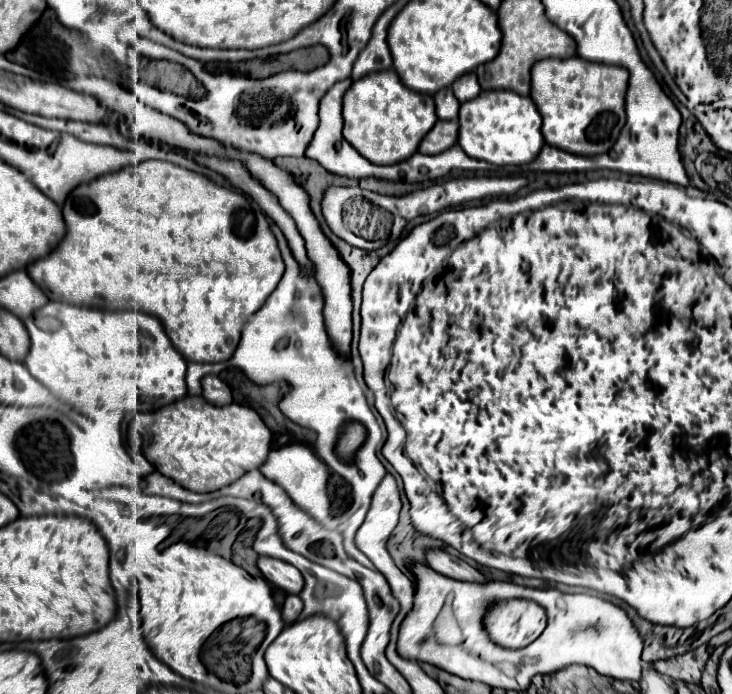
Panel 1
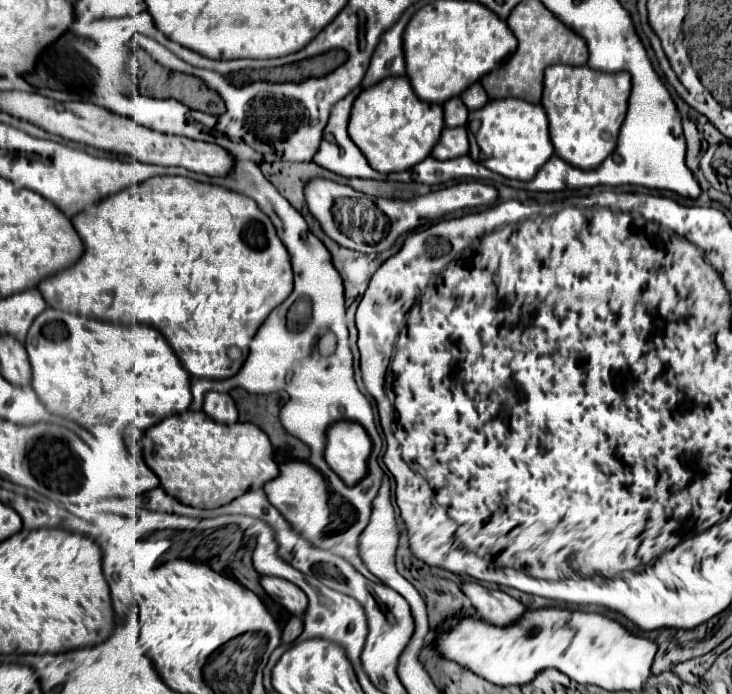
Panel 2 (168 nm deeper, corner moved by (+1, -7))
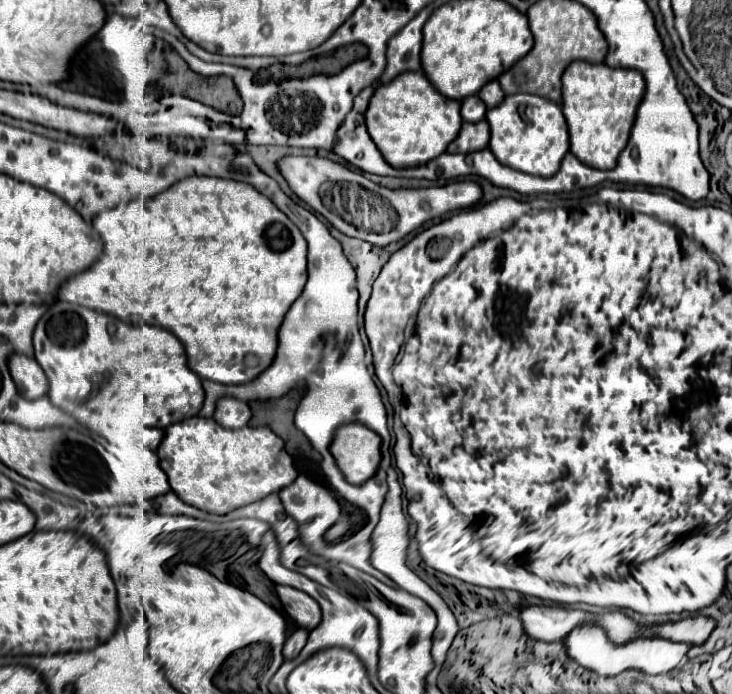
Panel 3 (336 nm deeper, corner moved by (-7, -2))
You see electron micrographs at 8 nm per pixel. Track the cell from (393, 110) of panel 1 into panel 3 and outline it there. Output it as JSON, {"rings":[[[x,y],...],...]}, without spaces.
{"rings":[[[423,70],[403,72],[389,84],[383,84],[371,96],[367,114],[367,132],[379,146],[379,152],[393,168],[421,166],[443,154],[449,142],[457,136],[463,118],[459,114],[459,100],[441,96]]]}

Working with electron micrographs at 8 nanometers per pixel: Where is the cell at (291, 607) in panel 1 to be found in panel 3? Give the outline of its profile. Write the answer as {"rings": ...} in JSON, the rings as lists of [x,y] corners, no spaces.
{"rings":[[[297,628],[297,630],[287,638],[285,648],[283,648],[283,656],[285,656],[285,658],[295,658],[295,656],[301,652],[301,648],[305,646],[307,636],[309,636],[309,632],[307,632],[307,630]]]}

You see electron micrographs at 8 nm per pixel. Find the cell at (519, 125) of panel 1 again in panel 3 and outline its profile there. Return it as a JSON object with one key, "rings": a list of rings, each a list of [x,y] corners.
{"rings":[[[505,96],[495,110],[487,110],[487,122],[491,126],[489,148],[503,166],[547,178],[559,170],[563,156],[569,152],[569,134],[561,108],[539,96]]]}

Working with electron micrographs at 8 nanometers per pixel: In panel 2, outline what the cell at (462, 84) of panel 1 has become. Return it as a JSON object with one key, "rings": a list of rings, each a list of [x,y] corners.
{"rings":[[[473,83],[467,91],[463,91],[461,99],[463,99],[463,103],[467,103],[467,107],[479,109],[479,107],[483,107],[483,105],[489,101],[489,95],[487,95],[485,89],[481,87],[481,83]]]}

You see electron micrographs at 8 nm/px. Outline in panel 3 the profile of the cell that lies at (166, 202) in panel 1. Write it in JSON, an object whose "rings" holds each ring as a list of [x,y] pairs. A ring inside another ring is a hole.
{"rings":[[[189,176],[187,180],[183,178],[183,180],[179,180],[179,184],[175,182],[167,190],[159,192],[159,196],[133,198],[129,202],[123,202],[123,204],[99,214],[97,218],[93,218],[93,226],[103,240],[103,254],[89,270],[81,272],[77,276],[71,276],[67,282],[63,282],[63,288],[59,288],[59,292],[57,292],[59,300],[111,314],[123,322],[143,320],[145,324],[161,326],[161,328],[173,332],[187,350],[189,368],[195,370],[195,374],[199,374],[199,378],[207,378],[207,380],[221,382],[221,384],[243,384],[243,382],[257,378],[269,366],[269,362],[275,354],[275,348],[277,348],[277,328],[279,328],[285,312],[289,310],[289,306],[303,292],[303,286],[307,282],[307,242],[305,242],[303,234],[299,232],[299,228],[283,212],[279,212],[277,206],[269,198],[265,198],[251,184],[245,184],[245,182],[209,178],[209,176]],[[245,354],[257,354],[261,358],[261,366],[247,368],[243,362]]]}

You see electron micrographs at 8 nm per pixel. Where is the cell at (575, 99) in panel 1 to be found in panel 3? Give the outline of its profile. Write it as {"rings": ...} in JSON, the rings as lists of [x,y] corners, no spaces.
{"rings":[[[575,60],[563,72],[561,82],[563,114],[569,126],[571,152],[591,168],[615,168],[617,156],[629,140],[629,130],[633,126],[637,106],[645,92],[645,80],[641,72]]]}

